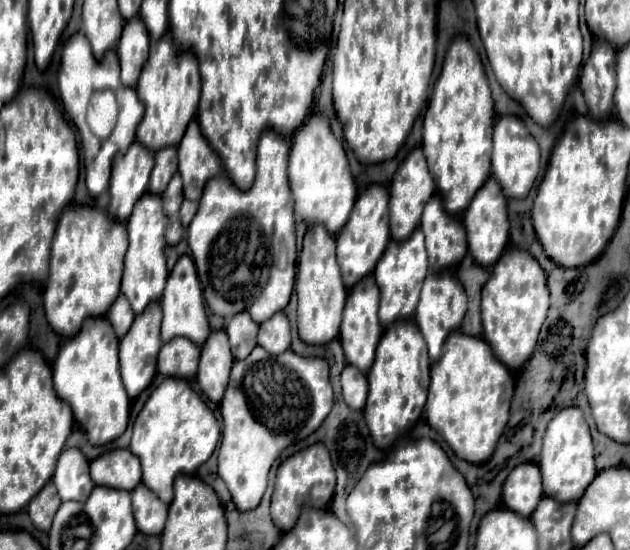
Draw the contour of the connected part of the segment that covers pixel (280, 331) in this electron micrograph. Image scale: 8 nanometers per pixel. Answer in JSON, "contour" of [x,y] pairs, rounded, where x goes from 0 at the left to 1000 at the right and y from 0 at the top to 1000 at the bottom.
{"contour":[[[448,565],[432,573],[425,584],[413,587],[410,627],[432,645],[451,642],[460,631],[460,587]]]}

